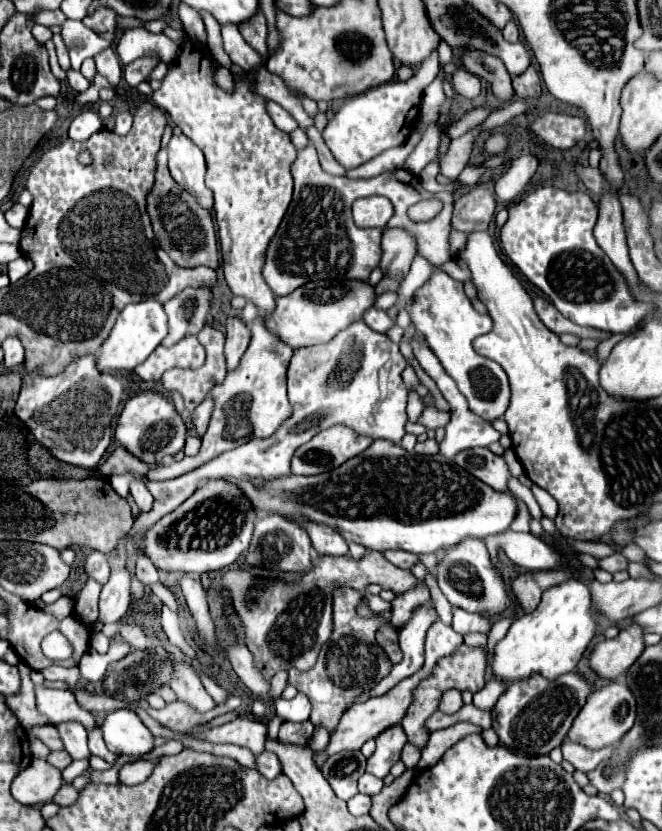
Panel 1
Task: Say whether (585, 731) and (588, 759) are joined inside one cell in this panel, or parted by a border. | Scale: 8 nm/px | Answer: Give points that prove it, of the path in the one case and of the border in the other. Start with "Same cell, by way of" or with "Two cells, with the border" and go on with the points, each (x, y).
Two cells, with the border (566, 739), (568, 739), (570, 742), (581, 744), (582, 746), (585, 746), (587, 749), (590, 750), (601, 750), (610, 747), (611, 745), (615, 745)

